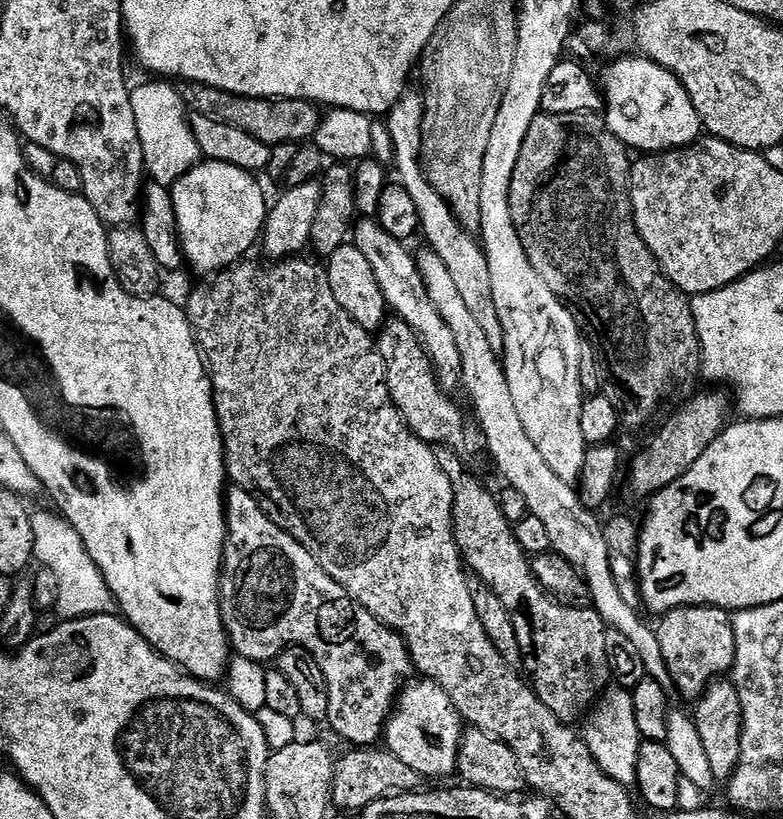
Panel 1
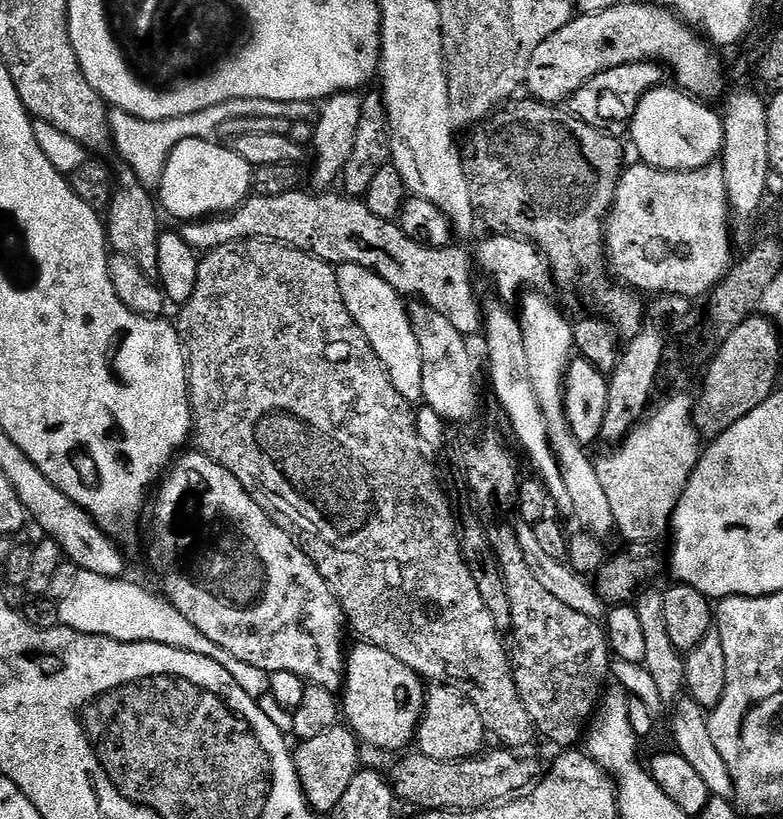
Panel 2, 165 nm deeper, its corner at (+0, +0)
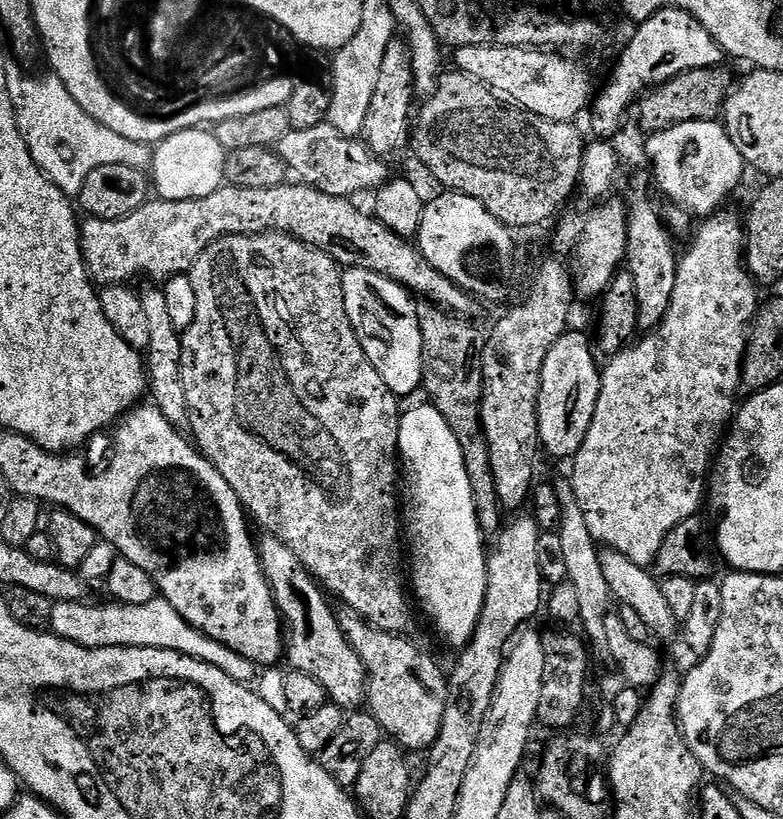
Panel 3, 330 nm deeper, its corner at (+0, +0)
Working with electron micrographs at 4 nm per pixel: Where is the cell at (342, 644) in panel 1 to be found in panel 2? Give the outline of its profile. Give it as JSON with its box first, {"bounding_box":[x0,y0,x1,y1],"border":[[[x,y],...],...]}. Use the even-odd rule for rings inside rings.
{"bounding_box":[148,451,346,694],"border":[[[191,451],[177,455],[174,463],[165,471],[159,481],[154,492],[154,499],[150,504],[152,521],[148,524],[148,564],[156,571],[156,576],[160,579],[161,586],[164,587],[163,595],[168,603],[178,610],[178,614],[182,614],[182,618],[186,618],[186,622],[198,626],[198,630],[202,630],[202,634],[206,634],[206,638],[210,638],[210,642],[222,646],[222,650],[226,650],[226,654],[234,654],[234,658],[246,662],[246,666],[258,666],[258,670],[266,670],[270,674],[274,672],[298,674],[309,685],[327,688],[335,694],[339,693],[346,671],[346,647],[344,648],[346,621],[338,598],[334,598],[330,586],[326,586],[322,574],[318,574],[316,563],[300,549],[300,545],[291,536],[287,536],[264,513],[262,506],[258,506],[258,502],[254,502],[254,498],[244,489],[242,482],[238,482],[238,478],[234,478],[234,474],[230,474],[230,470],[226,470],[218,462],[211,460],[205,452]]]}

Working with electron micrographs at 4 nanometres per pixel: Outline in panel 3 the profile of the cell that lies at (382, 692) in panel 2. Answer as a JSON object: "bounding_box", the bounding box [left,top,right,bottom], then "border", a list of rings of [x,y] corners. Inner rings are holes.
{"bounding_box":[258,534,368,709],"border":[[[271,534],[263,538],[265,540],[261,539],[258,544],[260,563],[264,577],[270,582],[272,593],[276,595],[276,607],[280,609],[286,625],[286,660],[292,663],[289,665],[295,671],[318,678],[335,707],[359,709],[366,700],[368,675],[362,658],[353,650],[348,637],[341,630],[337,613],[334,608],[332,612],[328,605],[329,597],[322,591],[312,573],[304,569],[304,563],[288,549],[288,545]]]}

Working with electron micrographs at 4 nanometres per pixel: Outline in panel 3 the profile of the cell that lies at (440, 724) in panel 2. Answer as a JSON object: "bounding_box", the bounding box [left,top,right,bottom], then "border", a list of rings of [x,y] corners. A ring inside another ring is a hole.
{"bounding_box":[338,607,450,753],"border":[[[341,607],[338,619],[350,646],[364,663],[368,675],[366,702],[372,717],[409,753],[431,749],[440,733],[450,699],[450,680],[446,672],[436,665],[434,657],[427,656],[418,645],[411,644],[407,635],[383,632],[351,608]]]}

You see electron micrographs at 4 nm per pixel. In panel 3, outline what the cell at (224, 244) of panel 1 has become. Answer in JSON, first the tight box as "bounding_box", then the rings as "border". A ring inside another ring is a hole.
{"bounding_box":[150,127,227,200],"border":[[[198,127],[175,132],[155,145],[152,154],[150,180],[155,195],[162,200],[206,198],[206,194],[214,194],[214,190],[224,187],[227,162],[226,150],[218,142],[215,131]]]}

